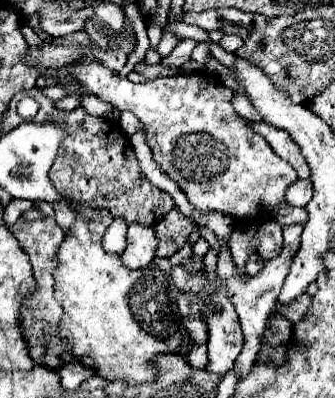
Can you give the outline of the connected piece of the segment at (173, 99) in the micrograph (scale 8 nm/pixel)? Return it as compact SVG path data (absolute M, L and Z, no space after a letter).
M90 53L82 55L74 61L68 71L72 77L100 101L110 103L118 111L132 111L146 127L148 145L152 149L154 161L162 167L162 171L172 177L178 187L186 193L188 201L202 211L222 211L236 217L270 217L272 209L284 201L286 189L298 179L296 171L280 159L266 139L252 131L246 119L242 119L230 99L232 91L222 83L214 81L206 73L192 73L192 75L174 75L174 77L160 77L146 83L132 83L126 77L118 77L116 71L104 67L96 57Z

